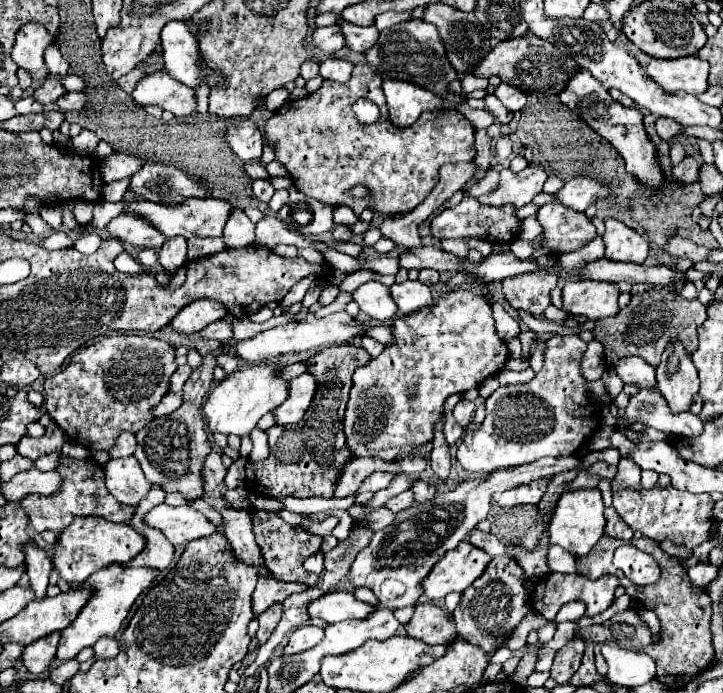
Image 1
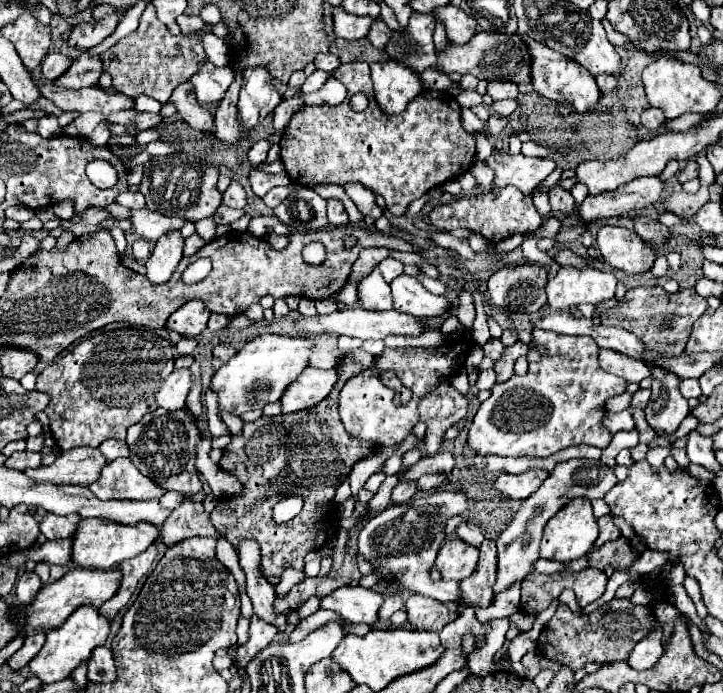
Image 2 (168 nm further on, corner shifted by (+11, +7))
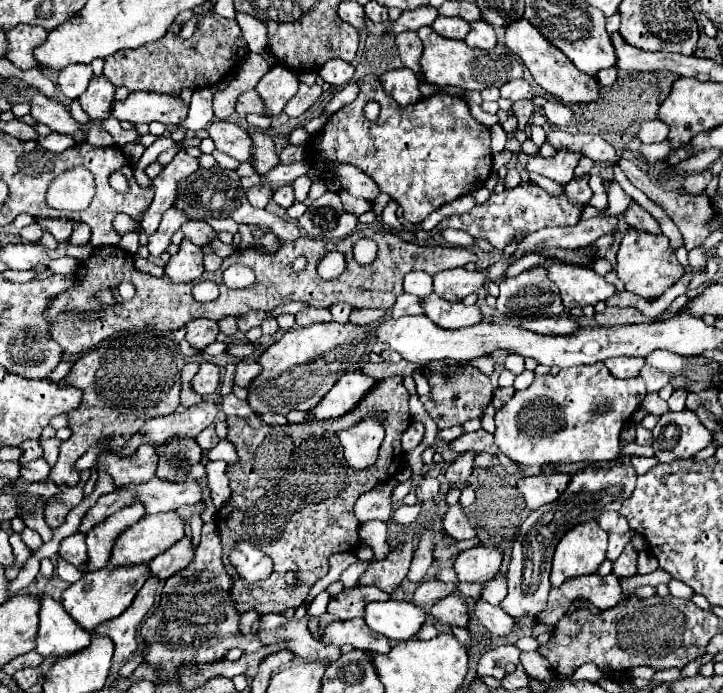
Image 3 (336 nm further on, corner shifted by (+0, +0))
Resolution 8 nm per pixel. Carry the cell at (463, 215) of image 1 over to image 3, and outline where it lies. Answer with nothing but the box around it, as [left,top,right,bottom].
[438,183,582,251]

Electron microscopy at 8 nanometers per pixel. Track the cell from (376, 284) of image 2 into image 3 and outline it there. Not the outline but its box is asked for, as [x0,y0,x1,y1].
[390,293,422,317]

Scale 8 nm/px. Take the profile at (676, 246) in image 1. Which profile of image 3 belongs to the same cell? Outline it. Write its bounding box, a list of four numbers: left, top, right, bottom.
[624,203,660,235]

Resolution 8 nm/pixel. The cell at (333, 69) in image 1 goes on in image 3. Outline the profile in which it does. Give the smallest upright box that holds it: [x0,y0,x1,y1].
[318,59,354,87]

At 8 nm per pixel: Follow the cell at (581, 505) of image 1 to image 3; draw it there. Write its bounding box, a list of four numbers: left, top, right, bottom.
[552,521,608,587]

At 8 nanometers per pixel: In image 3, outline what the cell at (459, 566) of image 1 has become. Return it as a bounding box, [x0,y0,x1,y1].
[454,545,502,583]

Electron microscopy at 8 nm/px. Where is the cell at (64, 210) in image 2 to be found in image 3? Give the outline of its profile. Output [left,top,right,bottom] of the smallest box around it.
[70,221,90,245]

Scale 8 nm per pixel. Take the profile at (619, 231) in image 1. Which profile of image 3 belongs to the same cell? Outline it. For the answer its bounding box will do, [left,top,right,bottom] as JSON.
[616,229,684,299]

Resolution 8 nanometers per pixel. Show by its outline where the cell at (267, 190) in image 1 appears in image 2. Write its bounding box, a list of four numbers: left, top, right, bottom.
[249,168,289,198]

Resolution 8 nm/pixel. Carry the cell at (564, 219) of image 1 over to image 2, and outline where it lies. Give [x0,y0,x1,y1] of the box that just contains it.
[549,184,575,216]

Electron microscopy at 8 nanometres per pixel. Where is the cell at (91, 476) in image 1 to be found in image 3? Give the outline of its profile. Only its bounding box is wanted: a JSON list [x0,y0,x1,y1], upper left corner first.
[58,531,86,569]

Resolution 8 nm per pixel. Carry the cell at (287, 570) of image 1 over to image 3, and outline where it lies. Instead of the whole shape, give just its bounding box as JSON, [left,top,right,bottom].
[216,375,410,611]

